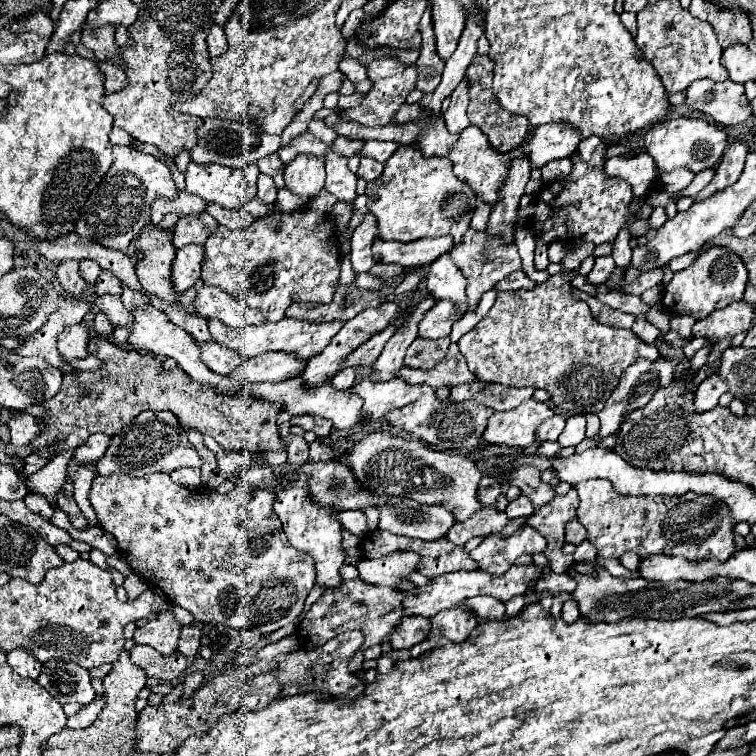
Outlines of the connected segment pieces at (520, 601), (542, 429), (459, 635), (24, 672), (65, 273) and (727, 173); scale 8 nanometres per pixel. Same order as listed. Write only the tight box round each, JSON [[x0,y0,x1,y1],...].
[[506,595,526,617],[536,415,564,441],[430,605,478,643],[8,649,42,679],[56,261,88,297],[694,143,748,201]]

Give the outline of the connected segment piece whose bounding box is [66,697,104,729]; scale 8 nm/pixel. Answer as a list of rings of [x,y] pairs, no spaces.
[[[100,697],[100,699],[96,699],[94,703],[82,707],[82,709],[80,709],[78,713],[74,713],[72,717],[68,717],[66,727],[70,727],[70,729],[84,729],[84,727],[92,725],[94,719],[98,717],[98,713],[102,711],[102,707],[104,707],[104,699]]]

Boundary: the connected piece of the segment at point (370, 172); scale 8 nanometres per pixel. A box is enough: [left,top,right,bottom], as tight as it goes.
[356,157,384,181]

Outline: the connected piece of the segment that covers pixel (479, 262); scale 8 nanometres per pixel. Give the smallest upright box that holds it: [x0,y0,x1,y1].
[448,229,522,309]

